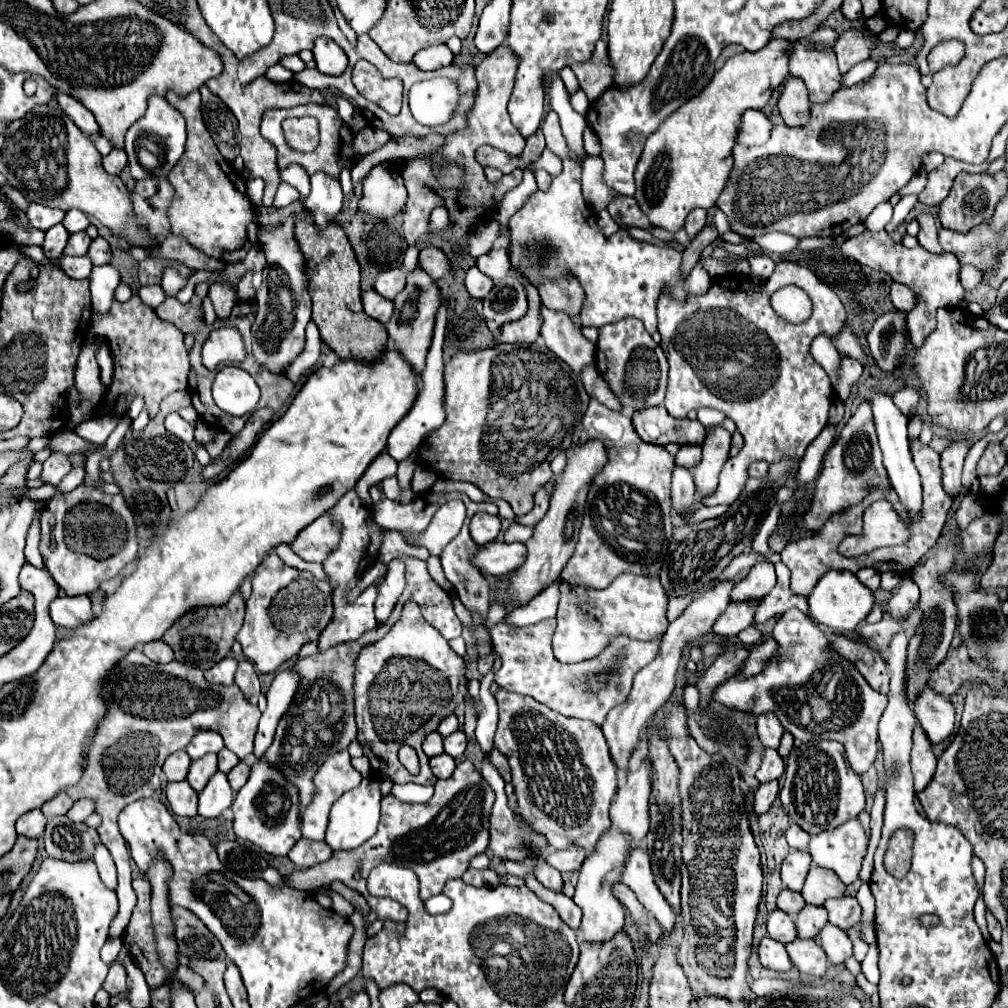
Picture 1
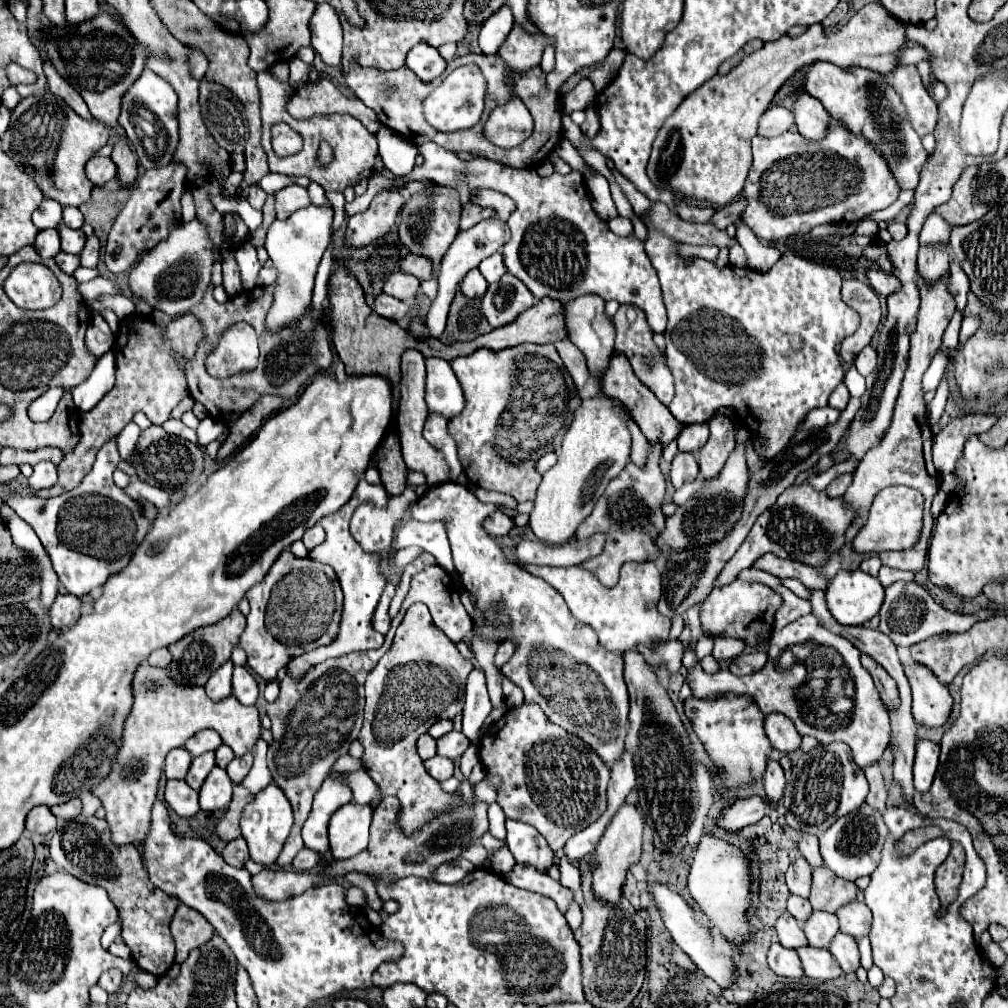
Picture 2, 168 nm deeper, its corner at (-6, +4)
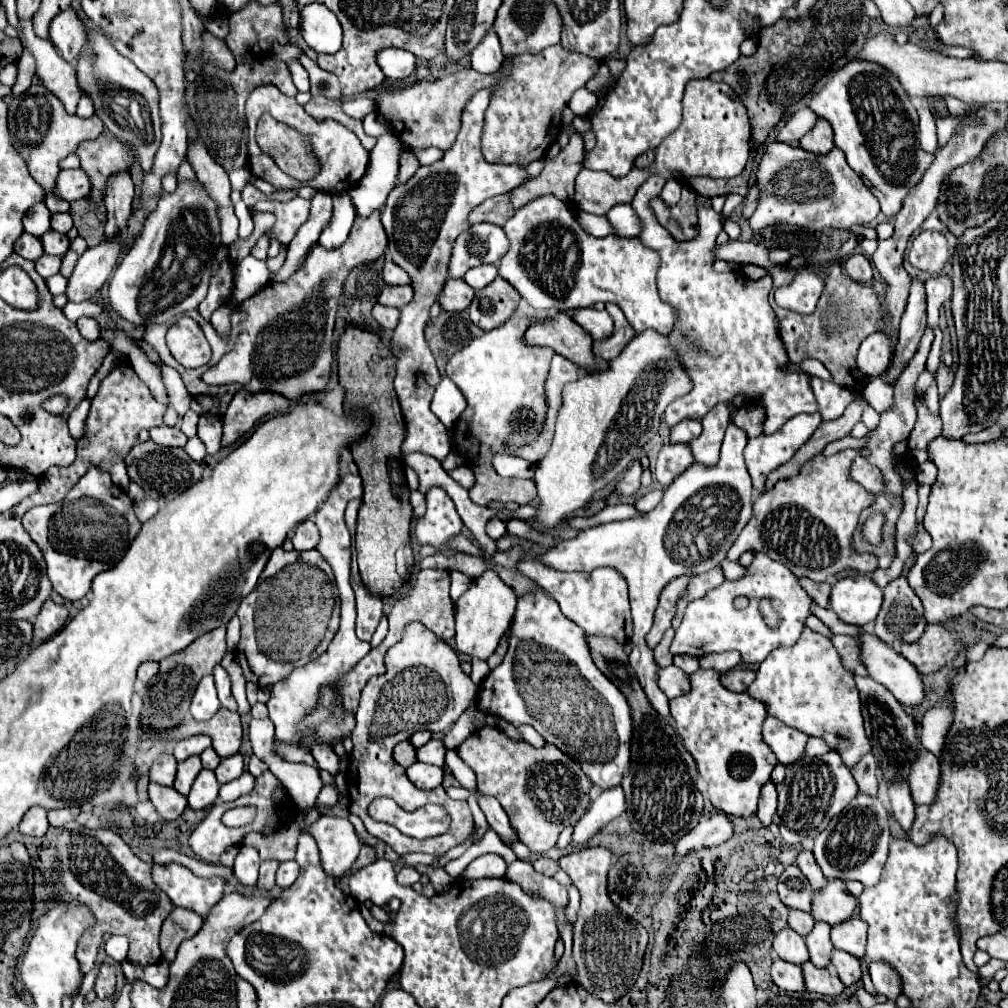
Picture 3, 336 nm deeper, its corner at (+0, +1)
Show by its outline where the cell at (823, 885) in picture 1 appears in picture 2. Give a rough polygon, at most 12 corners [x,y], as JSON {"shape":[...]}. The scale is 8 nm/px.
{"shape":[[826,865],[814,869],[810,903],[836,913],[854,901],[852,881]]}

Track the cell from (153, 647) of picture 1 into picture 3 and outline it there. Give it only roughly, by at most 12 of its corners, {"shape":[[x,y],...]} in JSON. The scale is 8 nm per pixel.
{"shape":[[158,662],[140,664],[138,680],[148,682],[158,674]]}

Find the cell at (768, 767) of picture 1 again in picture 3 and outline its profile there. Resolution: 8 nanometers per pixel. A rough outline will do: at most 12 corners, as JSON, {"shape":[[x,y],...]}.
{"shape":[[776,786],[762,788],[756,816],[770,826],[776,812]]}

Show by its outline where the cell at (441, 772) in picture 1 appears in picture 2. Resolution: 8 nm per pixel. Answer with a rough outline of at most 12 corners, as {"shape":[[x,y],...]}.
{"shape":[[438,755],[424,761],[436,781],[446,781],[454,773],[454,763]]}

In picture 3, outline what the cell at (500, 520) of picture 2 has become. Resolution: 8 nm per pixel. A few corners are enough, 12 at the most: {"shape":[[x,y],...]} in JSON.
{"shape":[[498,518],[488,520],[486,534],[498,540],[506,534],[506,524]]}

